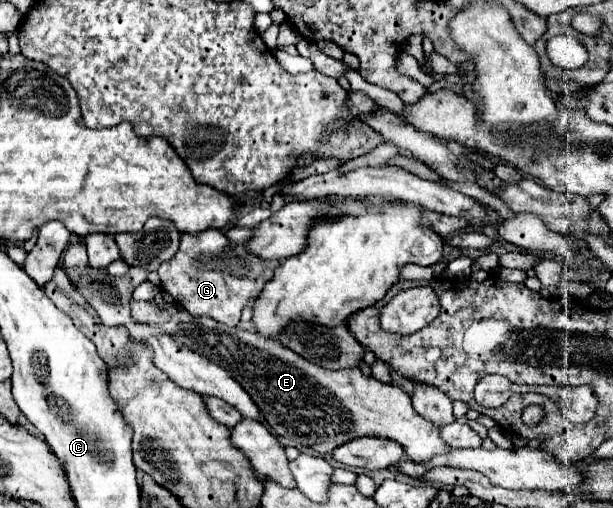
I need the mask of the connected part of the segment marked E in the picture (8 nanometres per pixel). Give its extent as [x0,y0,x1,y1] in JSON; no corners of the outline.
[130,297,448,461]

